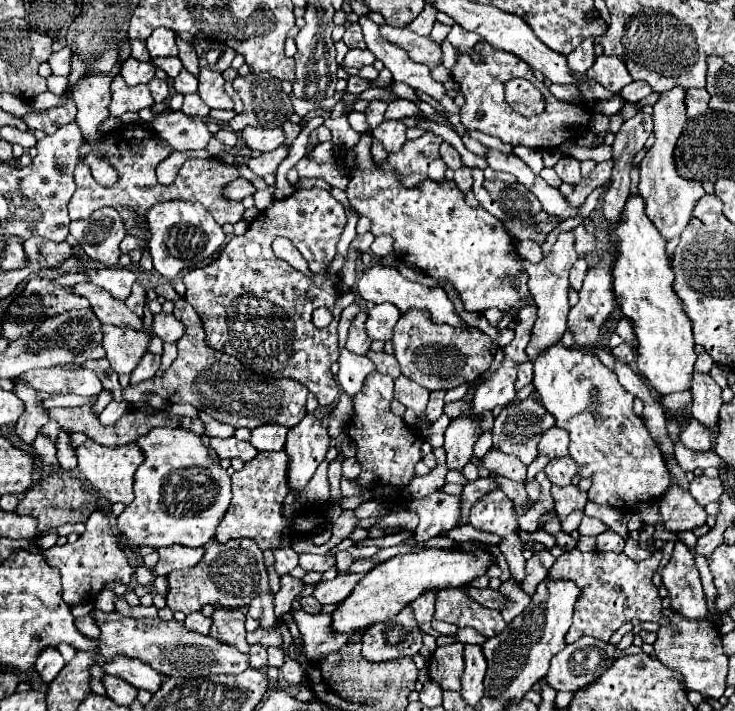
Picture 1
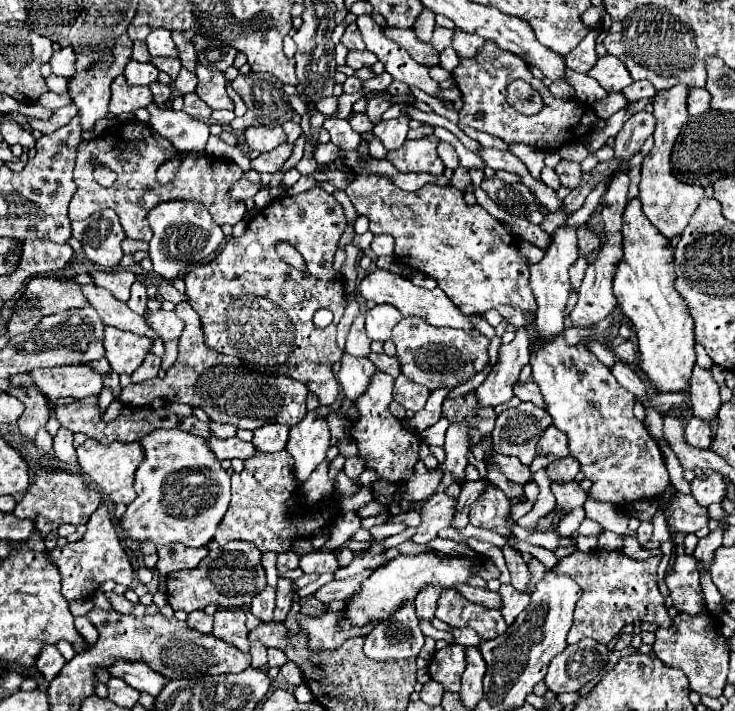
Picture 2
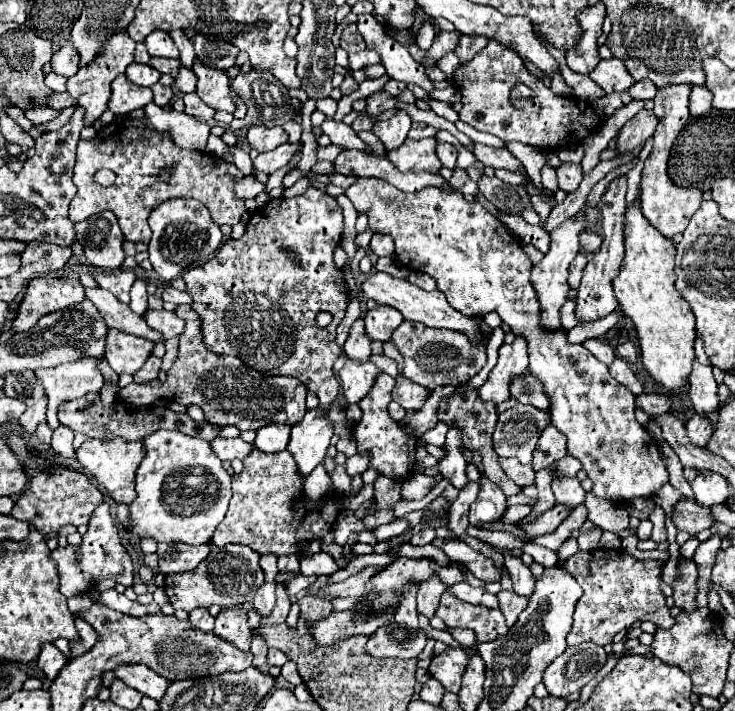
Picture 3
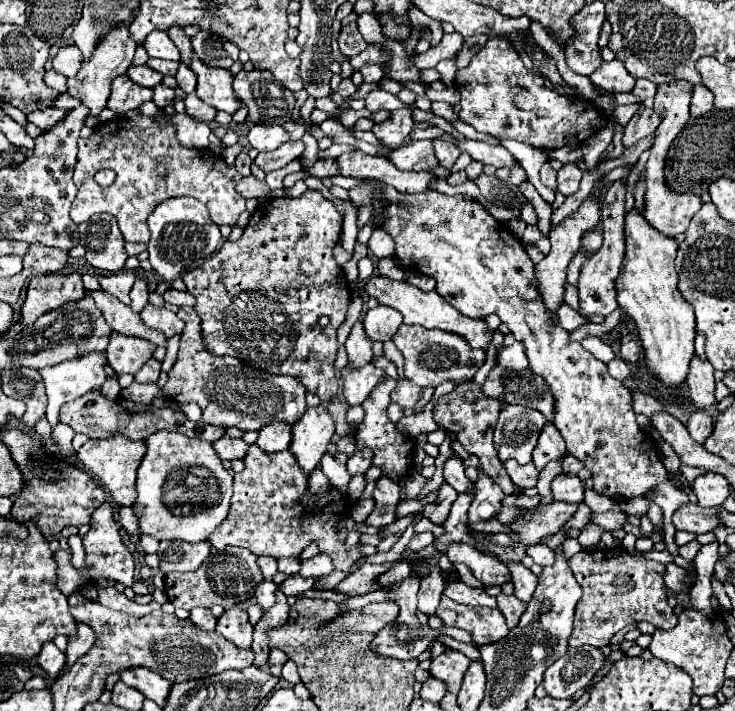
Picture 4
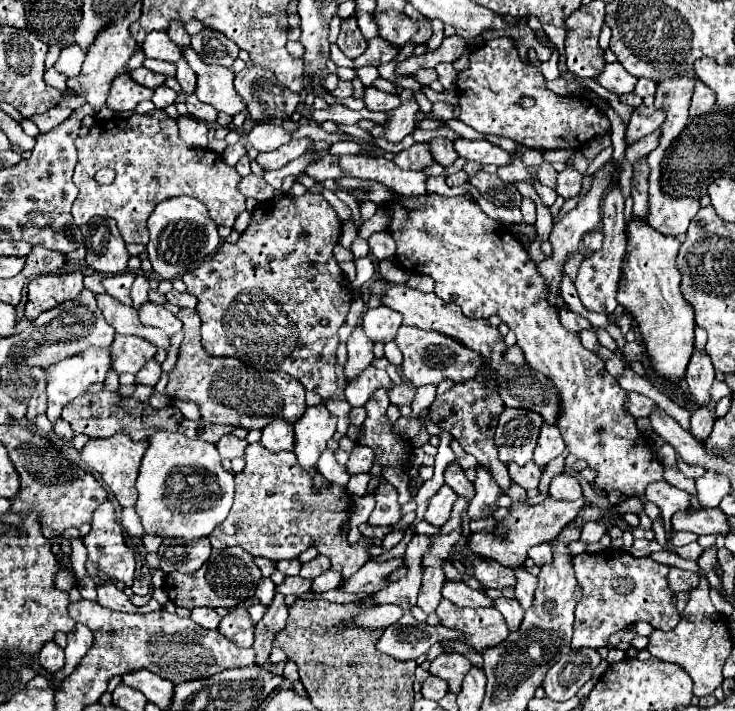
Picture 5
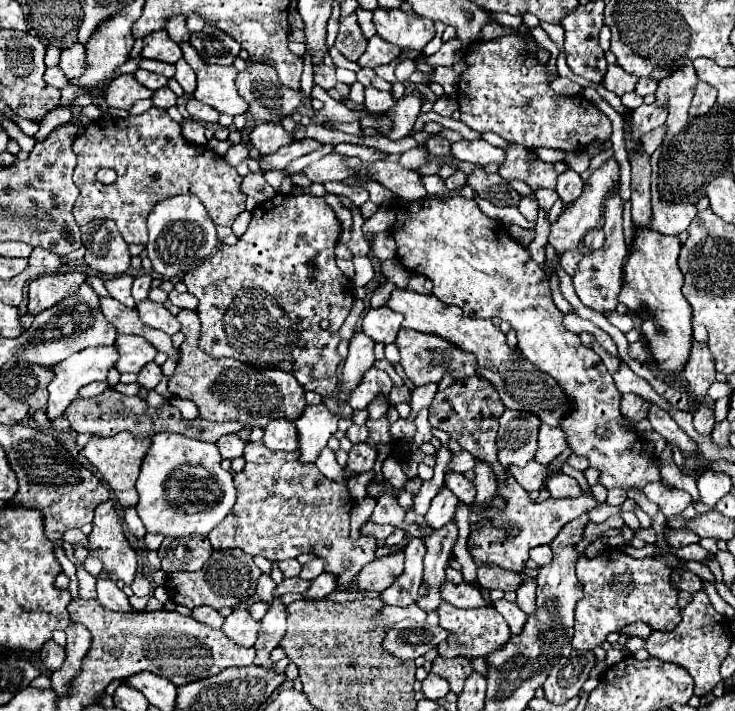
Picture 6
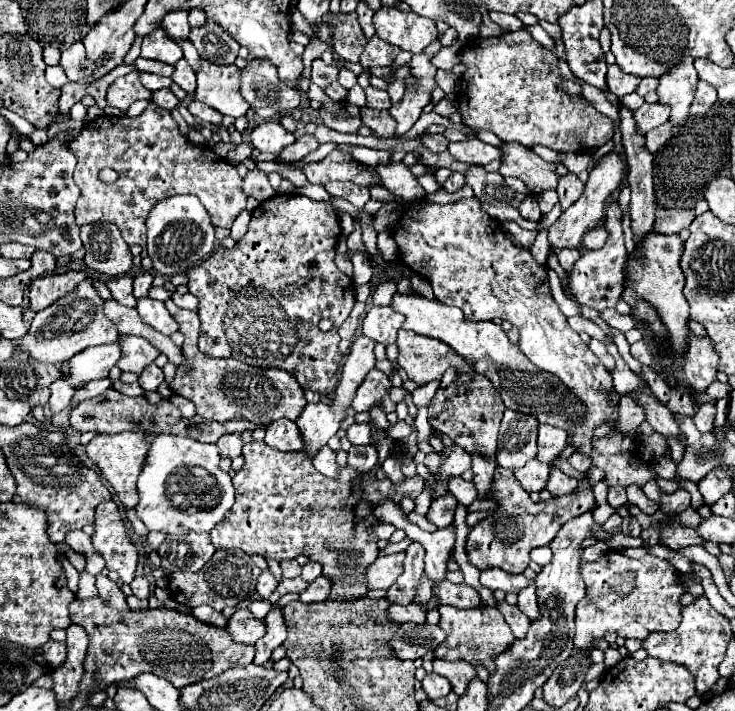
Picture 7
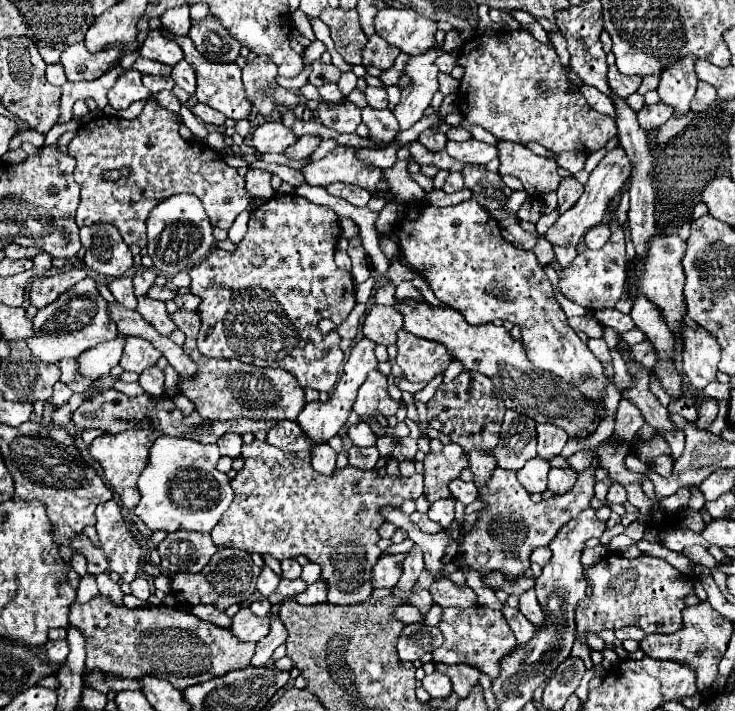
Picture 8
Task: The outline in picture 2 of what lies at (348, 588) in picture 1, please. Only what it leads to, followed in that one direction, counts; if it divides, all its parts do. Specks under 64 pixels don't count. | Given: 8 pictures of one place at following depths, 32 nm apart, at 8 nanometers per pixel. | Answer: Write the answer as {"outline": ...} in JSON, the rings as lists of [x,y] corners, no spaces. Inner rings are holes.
{"outline":[[[366,570],[366,572],[352,576],[352,578],[332,580],[328,584],[324,584],[322,588],[318,588],[314,592],[314,596],[318,600],[322,600],[324,604],[330,604],[334,600],[348,600],[348,596],[352,596],[352,592],[356,592],[360,588],[360,580],[364,580],[364,576],[368,576],[368,572],[372,572],[372,570]]]}

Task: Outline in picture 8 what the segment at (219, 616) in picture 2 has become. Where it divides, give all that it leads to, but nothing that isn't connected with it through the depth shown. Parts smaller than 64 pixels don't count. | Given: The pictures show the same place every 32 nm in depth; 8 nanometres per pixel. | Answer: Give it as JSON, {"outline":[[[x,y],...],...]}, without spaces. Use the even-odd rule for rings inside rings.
{"outline":[[[240,608],[232,616],[230,630],[242,642],[258,642],[268,634],[268,618],[256,618],[250,608]]]}

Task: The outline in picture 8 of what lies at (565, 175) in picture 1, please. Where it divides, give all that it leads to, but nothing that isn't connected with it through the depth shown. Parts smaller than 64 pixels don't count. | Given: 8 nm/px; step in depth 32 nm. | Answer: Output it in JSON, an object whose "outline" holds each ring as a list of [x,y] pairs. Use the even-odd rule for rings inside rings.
{"outline":[[[568,176],[568,178],[562,178],[556,194],[558,194],[558,210],[560,214],[566,212],[570,206],[576,204],[576,200],[582,196],[582,190],[584,186],[574,178],[574,176]]]}

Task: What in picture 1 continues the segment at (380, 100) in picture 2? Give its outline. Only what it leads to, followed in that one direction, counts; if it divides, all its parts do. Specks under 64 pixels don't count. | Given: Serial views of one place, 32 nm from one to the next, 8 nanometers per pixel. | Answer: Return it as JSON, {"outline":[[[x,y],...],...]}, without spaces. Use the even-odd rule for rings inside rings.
{"outline":[[[378,100],[370,102],[370,106],[368,106],[368,110],[366,110],[366,122],[368,122],[370,130],[374,130],[376,126],[380,126],[380,124],[384,122],[386,106],[388,106],[386,102],[378,102]]]}

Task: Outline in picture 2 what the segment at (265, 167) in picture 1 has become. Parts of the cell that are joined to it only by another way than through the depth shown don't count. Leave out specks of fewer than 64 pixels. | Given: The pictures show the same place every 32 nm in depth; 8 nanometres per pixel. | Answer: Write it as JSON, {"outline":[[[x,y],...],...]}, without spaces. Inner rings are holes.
{"outline":[[[280,144],[276,150],[270,150],[270,152],[264,152],[260,154],[258,158],[254,158],[250,164],[252,164],[252,170],[256,170],[258,174],[264,174],[264,172],[276,172],[276,168],[280,168],[288,156],[292,152],[292,144]]]}

